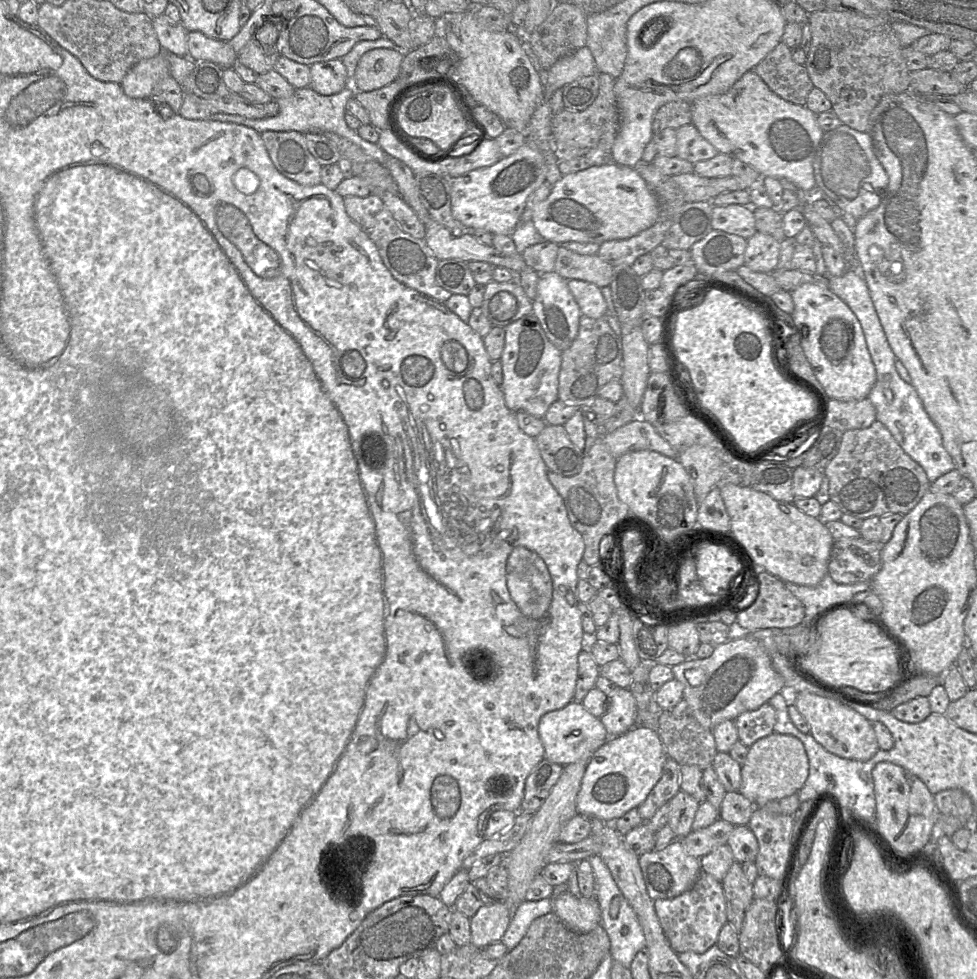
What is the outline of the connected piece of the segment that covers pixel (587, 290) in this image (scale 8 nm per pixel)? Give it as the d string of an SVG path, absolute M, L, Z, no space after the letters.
M576 279L567 280L567 286L582 315L599 319L608 313L607 304L597 285Z

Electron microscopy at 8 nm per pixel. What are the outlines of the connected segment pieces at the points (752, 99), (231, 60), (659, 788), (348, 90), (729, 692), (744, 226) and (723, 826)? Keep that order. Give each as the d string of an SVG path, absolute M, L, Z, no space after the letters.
M748 71L724 94L699 98L691 103L692 124L703 138L719 153L753 167L762 177L785 179L799 190L811 194L816 190L813 159L824 131L817 122L817 115L805 105L797 105L776 95L753 71Z
M200 31L187 34L188 56L194 61L210 61L221 68L232 68L237 61L236 51L226 41L207 37Z
M667 758L662 775L647 798L638 807L644 821L648 821L655 812L680 791L681 765L672 758Z
M347 86L339 93L329 96L320 95L310 87L295 89L291 97L275 100L279 105L279 112L273 117L251 119L237 114L213 112L211 119L244 125L254 129L259 134L265 131L298 131L301 133L334 132L358 145L367 155L385 166L385 152L381 147L376 143L373 144L361 138L357 130L351 129L345 121L345 106L347 102L354 97L355 92L359 91L355 91L352 86Z
M734 638L714 647L712 655L705 659L687 658L683 663L672 666L674 678L683 686L683 698L688 703L690 715L703 727L713 729L726 720L735 720L741 713L758 709L767 703L776 693L784 691L785 680L773 668L770 658L755 639Z
M738 204L713 206L711 225L714 230L735 234L746 240L757 232L753 208Z
M718 818L713 824L696 831L692 830L684 838L676 840L682 841L683 847L689 855L700 859L701 857L715 850L717 847L727 844L729 835L734 827L735 826L733 824Z

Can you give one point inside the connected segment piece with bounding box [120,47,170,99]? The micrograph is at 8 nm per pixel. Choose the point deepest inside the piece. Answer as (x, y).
(138, 83)

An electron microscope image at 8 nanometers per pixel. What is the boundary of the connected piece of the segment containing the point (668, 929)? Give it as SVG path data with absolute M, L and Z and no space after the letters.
M702 871L691 889L674 898L654 900L654 907L665 936L677 953L706 952L717 943L721 928L728 922L722 882Z

